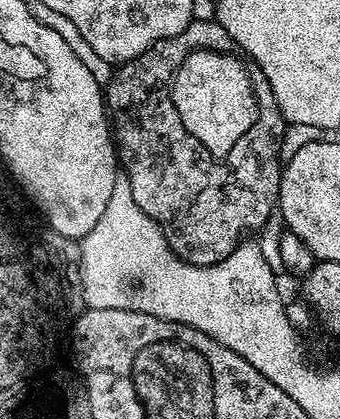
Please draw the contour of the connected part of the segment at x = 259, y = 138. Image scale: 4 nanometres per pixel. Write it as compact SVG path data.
M196 18L181 34L173 38L159 40L145 54L118 65L110 80L105 84L105 103L109 113L109 123L113 129L113 139L117 145L117 160L132 186L133 199L137 206L160 225L167 235L172 251L181 259L199 266L209 266L221 262L244 239L246 232L255 232L267 224L267 219L277 212L279 202L279 178L283 135L289 131L273 98L273 86L265 78L265 70L257 66L253 59L246 61L248 76L252 82L253 94L259 113L247 133L242 134L237 144L227 156L216 158L208 155L201 142L185 128L181 115L171 100L171 80L183 62L195 51L213 51L235 54L240 51L239 43L221 26L218 20Z

